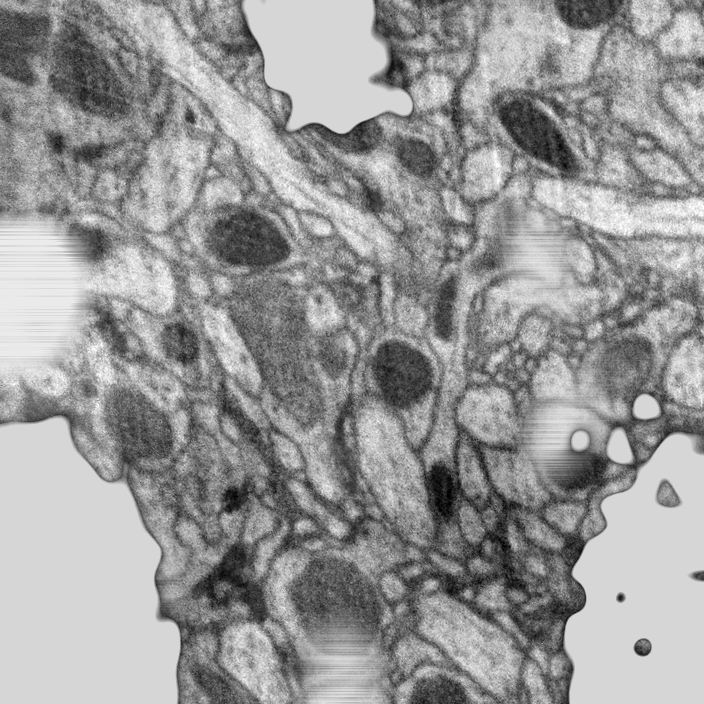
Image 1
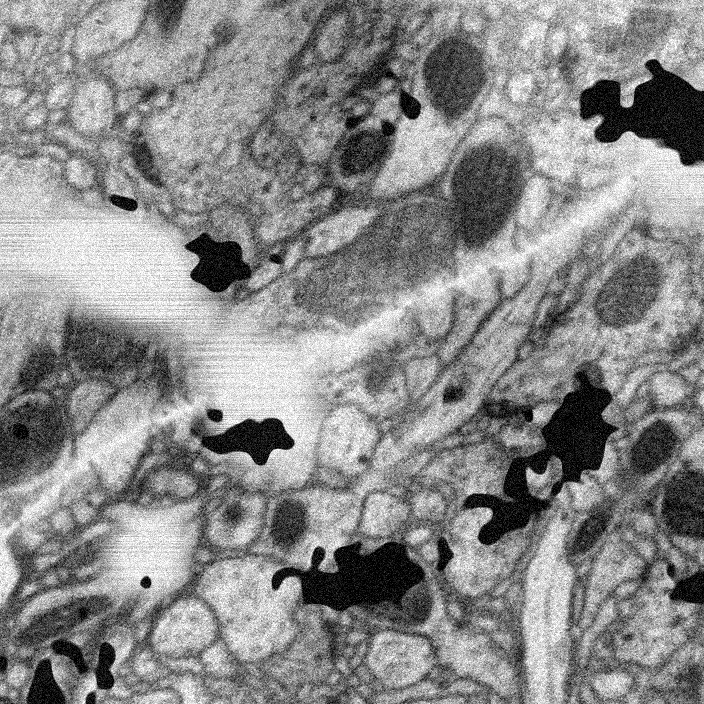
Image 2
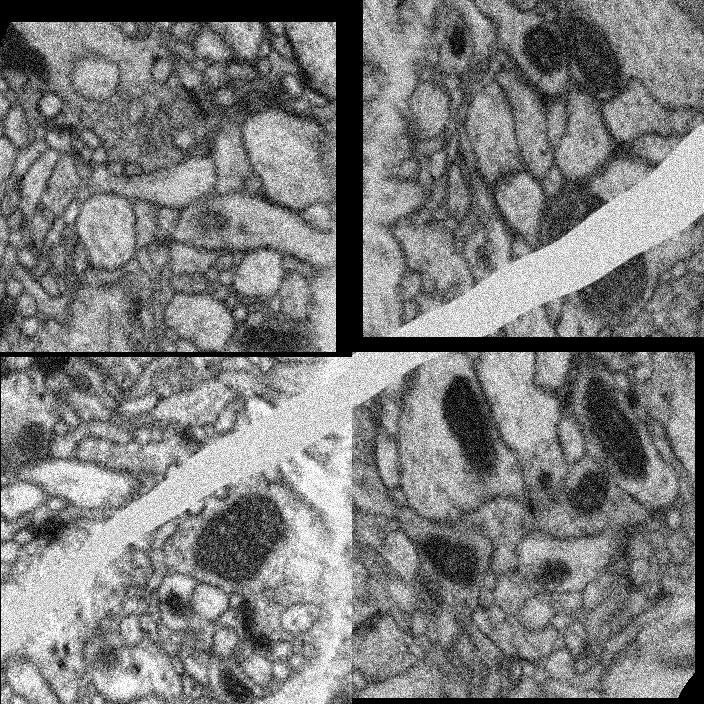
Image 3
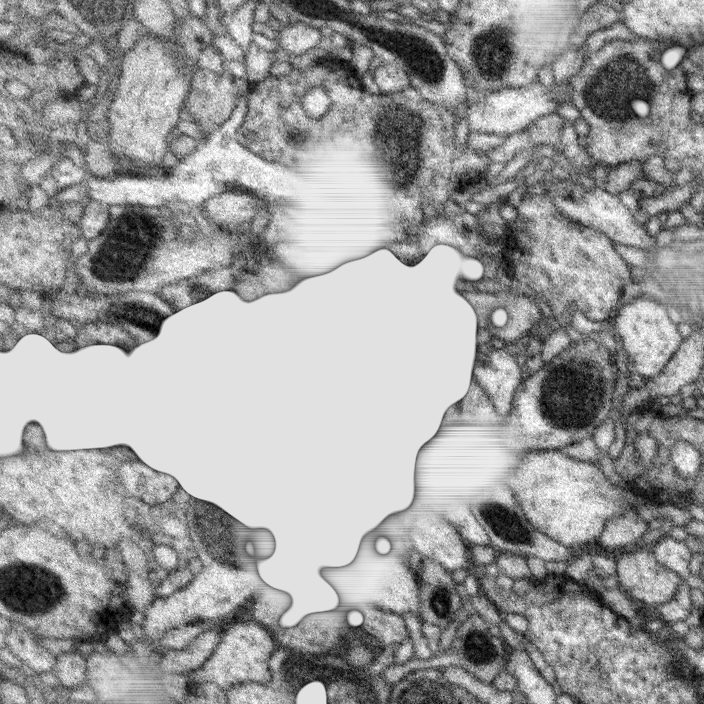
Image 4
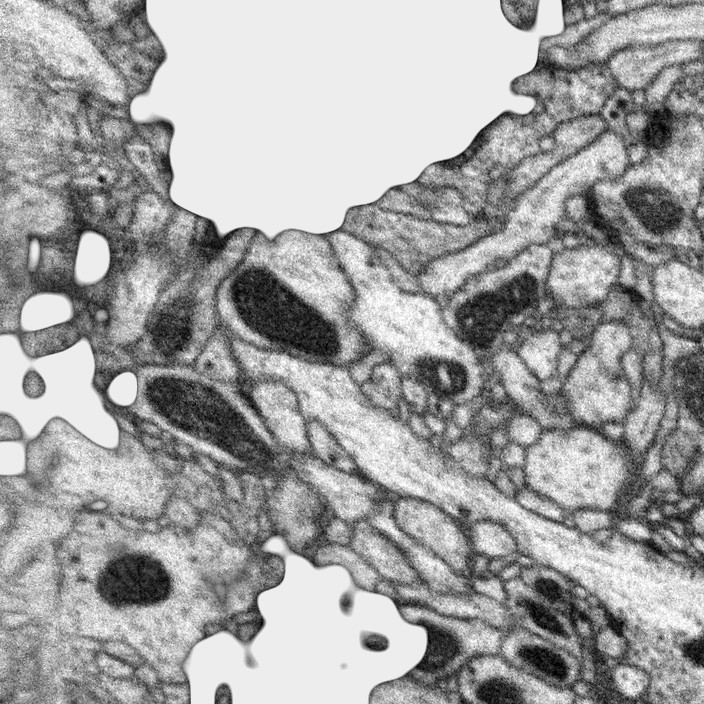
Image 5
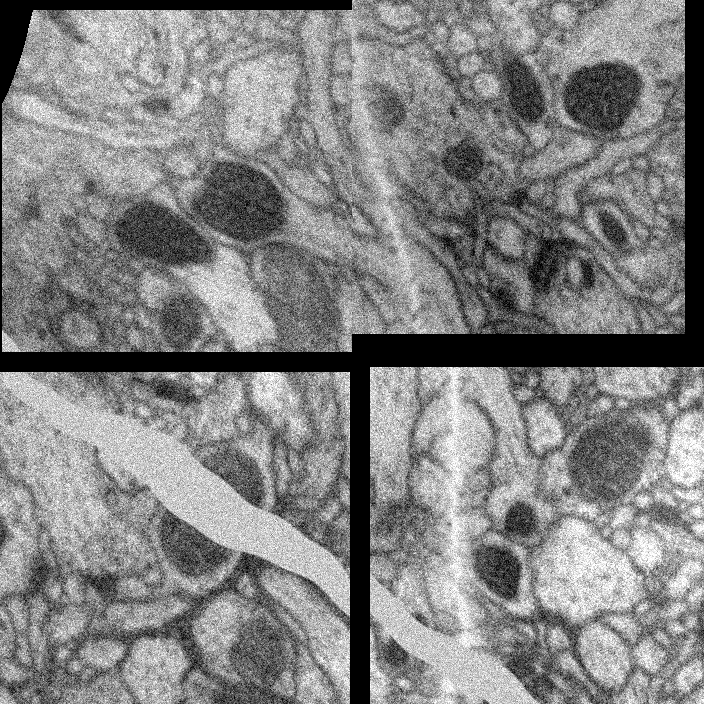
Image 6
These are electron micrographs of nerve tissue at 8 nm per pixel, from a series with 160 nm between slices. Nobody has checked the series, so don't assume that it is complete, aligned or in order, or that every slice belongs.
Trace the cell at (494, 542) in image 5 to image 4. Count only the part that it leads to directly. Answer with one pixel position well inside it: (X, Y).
(432, 534)

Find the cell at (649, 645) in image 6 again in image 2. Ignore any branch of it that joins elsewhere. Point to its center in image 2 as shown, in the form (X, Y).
(194, 700)

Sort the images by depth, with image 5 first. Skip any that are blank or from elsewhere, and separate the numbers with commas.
5, 3, 4, 6, 2, 1

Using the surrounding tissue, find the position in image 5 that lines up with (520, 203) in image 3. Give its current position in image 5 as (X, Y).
(366, 502)

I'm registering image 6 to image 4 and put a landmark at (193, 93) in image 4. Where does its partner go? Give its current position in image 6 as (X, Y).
(325, 81)

